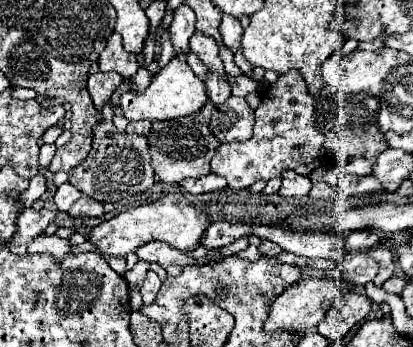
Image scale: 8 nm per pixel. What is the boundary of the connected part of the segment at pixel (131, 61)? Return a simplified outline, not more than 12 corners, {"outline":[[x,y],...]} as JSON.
{"outline":[[118,33],[98,59],[100,71],[130,79],[138,71],[136,55],[124,51]]}

